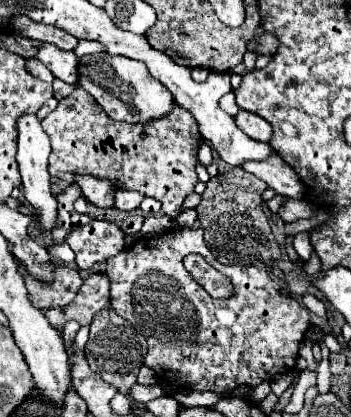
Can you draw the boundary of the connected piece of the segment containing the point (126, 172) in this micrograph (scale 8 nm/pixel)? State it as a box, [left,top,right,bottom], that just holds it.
[42,86,202,220]

